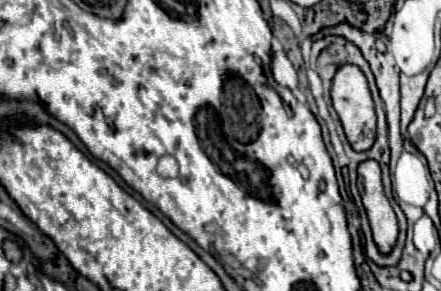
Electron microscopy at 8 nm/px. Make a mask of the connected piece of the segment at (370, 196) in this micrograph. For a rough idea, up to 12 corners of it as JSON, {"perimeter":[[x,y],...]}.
{"perimeter":[[379,163],[359,165],[357,187],[383,255],[397,243],[395,211]]}

